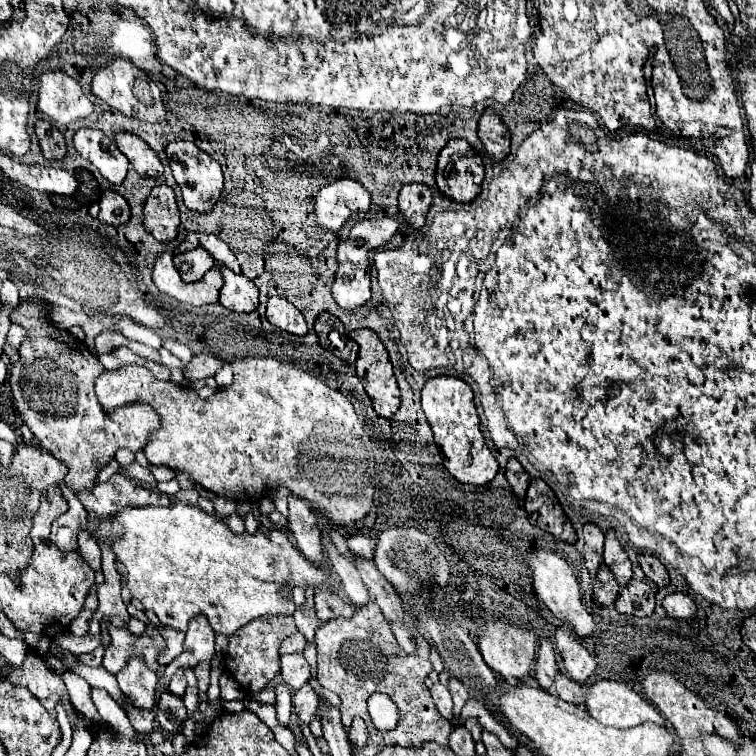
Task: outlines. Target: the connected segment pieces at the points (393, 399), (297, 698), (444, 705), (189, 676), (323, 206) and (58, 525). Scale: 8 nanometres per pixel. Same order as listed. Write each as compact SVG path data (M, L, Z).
M352 330L348 338L360 346L356 374L372 400L372 408L378 416L390 418L400 406L400 392L384 344L372 330Z
M310 684L302 686L300 690L294 692L294 698L292 698L292 704L294 704L294 710L298 714L298 718L304 722L304 724L310 724L314 714L316 714L316 708L318 708L318 696L316 692L312 690Z
M436 682L436 684L432 684L430 692L432 692L432 698L434 698L434 702L436 702L436 710L438 710L444 718L450 720L450 718L452 718L452 698L450 698L448 688L446 688L444 684Z
M184 670L186 680L188 680L188 688L184 694L184 706L188 710L188 714L194 714L198 710L198 688L196 688L196 678L194 678L194 670Z
M338 180L322 188L316 200L318 224L326 230L338 232L344 222L360 212L368 212L370 194L356 180Z
M60 482L58 488L62 490L64 498L68 500L70 510L54 522L54 526L52 526L52 536L50 536L50 538L52 538L52 542L54 542L60 550L66 550L66 552L78 550L76 538L78 538L78 534L80 534L80 530L82 530L82 524L86 524L88 514L86 514L86 510L84 510L82 502L74 496L72 490L68 490L68 486L66 486L64 482Z

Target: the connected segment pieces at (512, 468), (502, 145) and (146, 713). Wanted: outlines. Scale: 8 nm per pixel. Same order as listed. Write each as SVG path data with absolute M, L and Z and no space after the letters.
M510 458L506 464L506 480L512 488L512 492L518 498L526 498L526 490L530 484L530 476L526 474L526 470L522 468L522 464L516 458Z
M486 108L484 114L480 116L478 138L482 140L484 154L490 160L500 162L508 156L508 152L510 152L510 132L504 126L504 122L490 108Z
M132 710L128 712L128 718L130 718L130 724L138 730L138 732L146 732L150 734L154 730L154 712L152 710Z

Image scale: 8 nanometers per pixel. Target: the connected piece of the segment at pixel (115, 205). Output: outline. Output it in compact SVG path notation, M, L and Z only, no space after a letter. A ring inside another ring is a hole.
M106 192L94 206L90 206L90 214L102 222L118 226L130 220L130 206L118 192ZM116 210L118 210L118 216L116 216Z

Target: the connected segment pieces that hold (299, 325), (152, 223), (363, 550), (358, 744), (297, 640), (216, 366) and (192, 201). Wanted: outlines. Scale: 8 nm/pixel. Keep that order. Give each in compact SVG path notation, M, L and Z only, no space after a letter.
M272 296L268 300L268 306L266 306L266 318L272 326L278 326L280 330L286 330L290 334L296 334L296 336L304 336L308 332L306 328L306 320L302 316L302 312L290 304L288 300L284 298L278 298L278 296Z
M154 186L144 202L144 226L158 242L170 242L178 236L180 212L170 186Z
M350 536L348 538L348 548L358 554L360 558L372 558L374 556L374 540L368 536Z
M354 718L352 726L350 726L350 742L354 748L364 748L366 742L368 742L368 730L366 730L366 724L362 722L362 718Z
M300 632L292 634L290 638L286 638L286 642L282 642L282 650L280 654L296 654L296 652L302 652L306 646L306 640Z
M196 354L186 366L186 380L204 380L208 376L214 376L222 368L222 360L210 356L210 354Z
M186 140L170 142L166 146L166 156L170 162L172 174L182 190L184 204L194 212L210 212L214 208L214 204L218 202L222 188L224 188L224 176L222 176L220 164L216 160L212 160L206 152L202 152L194 142L186 142Z

